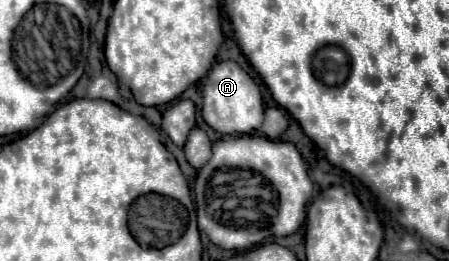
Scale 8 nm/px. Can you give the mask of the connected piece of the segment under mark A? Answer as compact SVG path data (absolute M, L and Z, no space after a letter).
M219 61L203 79L203 109L205 123L223 135L253 133L263 123L263 99L255 81L235 61Z

